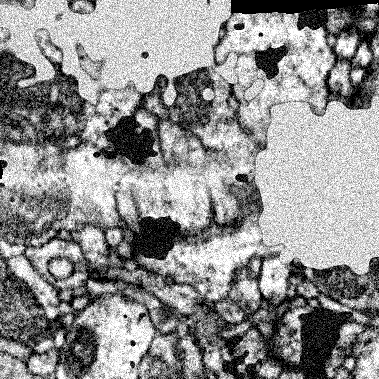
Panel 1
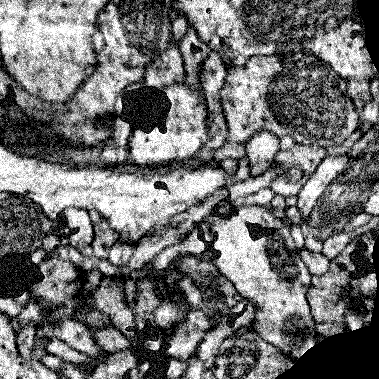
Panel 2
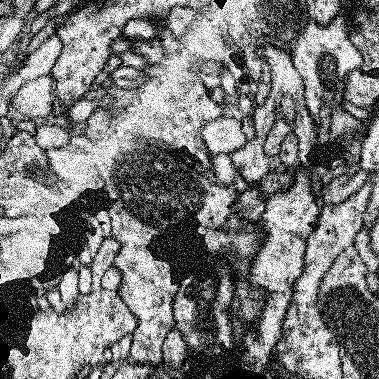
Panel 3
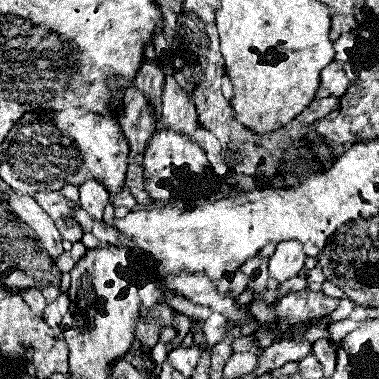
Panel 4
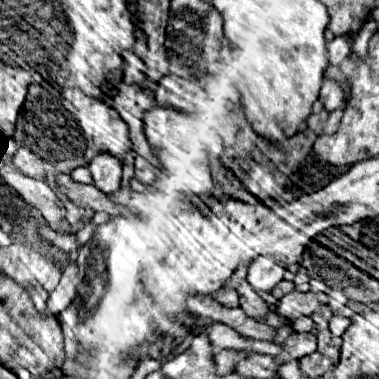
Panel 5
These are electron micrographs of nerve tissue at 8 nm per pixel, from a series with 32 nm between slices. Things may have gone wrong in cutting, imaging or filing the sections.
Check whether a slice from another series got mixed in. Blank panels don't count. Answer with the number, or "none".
3

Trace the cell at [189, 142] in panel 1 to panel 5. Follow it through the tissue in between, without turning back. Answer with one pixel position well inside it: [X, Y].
[185, 94]

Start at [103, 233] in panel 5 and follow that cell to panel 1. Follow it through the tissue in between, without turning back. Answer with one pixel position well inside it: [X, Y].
[97, 366]

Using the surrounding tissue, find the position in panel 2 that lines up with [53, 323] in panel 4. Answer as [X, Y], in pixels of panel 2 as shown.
[316, 271]

